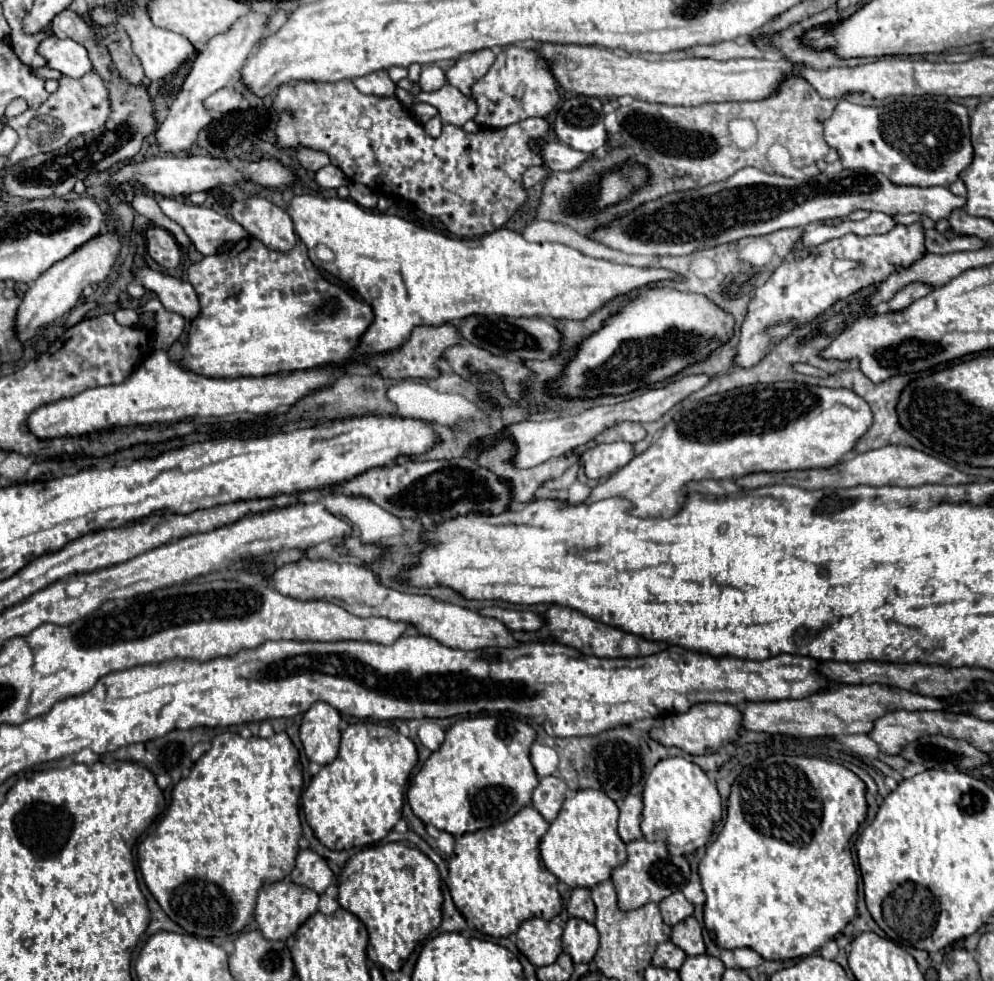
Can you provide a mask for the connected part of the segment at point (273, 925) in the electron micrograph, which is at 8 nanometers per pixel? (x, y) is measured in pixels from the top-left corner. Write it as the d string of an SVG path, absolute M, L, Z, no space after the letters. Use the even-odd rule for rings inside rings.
M292 881L268 883L258 891L256 923L258 923L260 933L270 941L288 939L316 911L318 911L318 893L314 893L312 889L306 889L302 885L294 885Z

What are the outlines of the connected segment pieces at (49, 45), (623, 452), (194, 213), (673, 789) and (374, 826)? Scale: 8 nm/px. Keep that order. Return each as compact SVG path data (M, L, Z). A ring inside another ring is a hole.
M50 35L38 45L38 53L44 57L48 69L56 69L74 79L80 79L84 73L92 71L86 47L72 39L58 39L56 35Z
M626 441L594 445L580 457L578 479L580 479L580 483L594 487L600 481L606 481L608 477L612 477L624 465L628 465L634 459L634 455L636 455L634 445L630 445Z
M170 197L162 199L158 205L166 217L176 221L186 231L202 255L214 255L224 243L242 241L248 237L248 231L242 225L216 213L214 209L188 205Z
M684 757L662 759L644 783L642 833L646 841L662 841L670 853L688 855L710 841L714 825L720 821L722 803L716 783L692 761Z
M354 723L342 731L336 761L324 765L302 793L302 807L316 839L332 849L354 849L384 839L402 817L404 785L418 761L414 743L382 725Z

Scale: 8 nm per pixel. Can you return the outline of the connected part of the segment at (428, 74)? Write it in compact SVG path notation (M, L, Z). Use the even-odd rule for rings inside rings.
M426 65L420 75L420 87L422 91L436 91L446 83L444 69L438 65Z

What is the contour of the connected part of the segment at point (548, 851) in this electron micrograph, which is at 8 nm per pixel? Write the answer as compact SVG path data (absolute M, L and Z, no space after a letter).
M580 789L566 797L558 817L540 841L540 855L550 873L568 887L594 887L610 879L610 871L626 861L626 845L616 831L618 807L596 789Z

